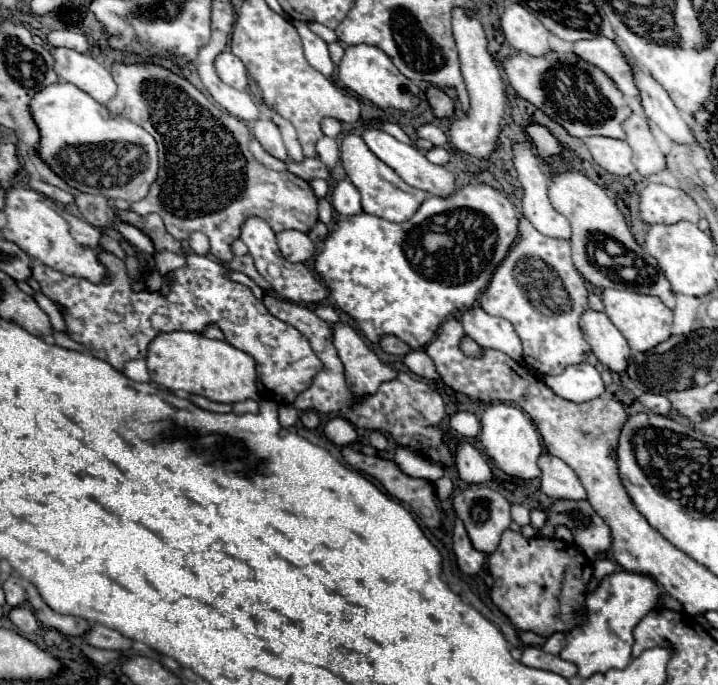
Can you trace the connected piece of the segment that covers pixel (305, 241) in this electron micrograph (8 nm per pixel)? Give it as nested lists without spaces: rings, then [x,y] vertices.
[[[284,230],[276,234],[280,252],[288,262],[306,262],[314,254],[314,244],[308,238],[308,234],[298,232],[298,230]]]

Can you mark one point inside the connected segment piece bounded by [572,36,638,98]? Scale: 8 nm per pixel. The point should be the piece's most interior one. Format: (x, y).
(603, 53)

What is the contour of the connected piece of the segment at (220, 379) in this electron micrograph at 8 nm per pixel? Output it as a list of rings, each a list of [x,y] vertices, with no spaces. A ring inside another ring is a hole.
[[[170,332],[160,334],[148,346],[148,370],[154,384],[168,388],[170,392],[186,390],[200,394],[214,402],[234,404],[242,400],[260,400],[256,388],[256,362],[250,354],[230,346],[224,340],[210,340],[196,332]]]

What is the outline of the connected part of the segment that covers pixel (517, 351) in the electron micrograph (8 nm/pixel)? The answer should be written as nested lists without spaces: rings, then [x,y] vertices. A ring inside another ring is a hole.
[[[476,304],[462,314],[462,324],[464,332],[480,346],[500,350],[516,362],[522,360],[522,342],[506,318],[496,318]]]

